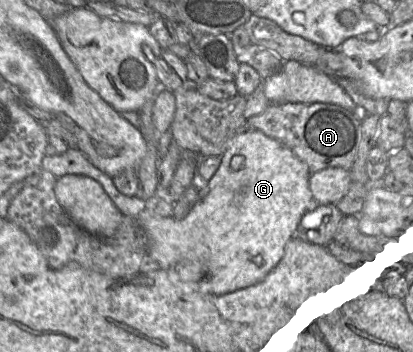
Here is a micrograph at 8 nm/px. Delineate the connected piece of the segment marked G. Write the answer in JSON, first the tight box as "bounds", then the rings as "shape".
{"bounds":[136,129,315,296],"shape":[[[247,129],[238,134],[229,141],[228,147],[220,157],[221,162],[218,169],[211,179],[204,184],[201,198],[192,206],[191,211],[185,218],[160,217],[148,209],[141,211],[136,218],[137,224],[146,240],[148,254],[162,270],[167,272],[168,278],[171,282],[174,282],[174,286],[185,293],[220,296],[248,288],[262,281],[281,261],[286,244],[296,237],[296,231],[302,217],[315,205],[309,185],[311,174],[307,166],[288,147],[276,139],[266,136],[261,131]]]}

